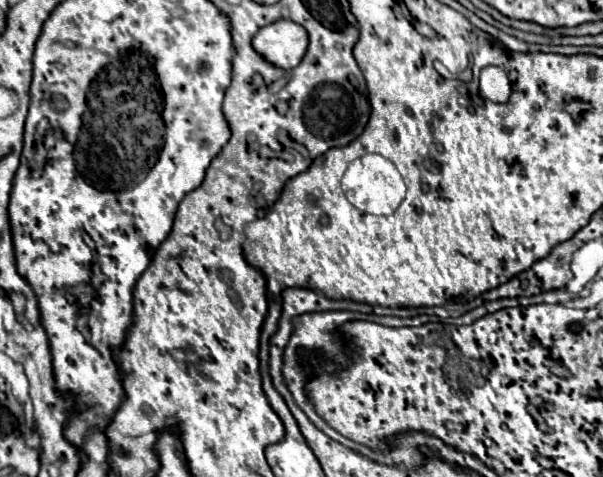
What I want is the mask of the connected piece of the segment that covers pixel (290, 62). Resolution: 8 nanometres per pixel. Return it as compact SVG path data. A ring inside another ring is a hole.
M280 19L266 27L260 27L252 37L252 47L268 63L280 69L294 69L308 47L306 29L294 21Z

